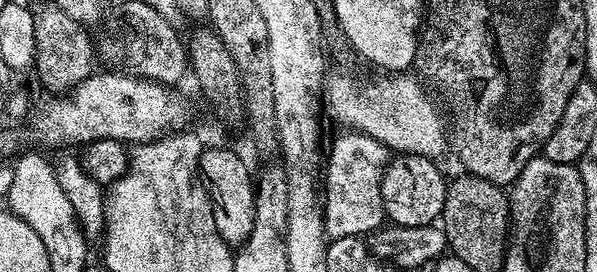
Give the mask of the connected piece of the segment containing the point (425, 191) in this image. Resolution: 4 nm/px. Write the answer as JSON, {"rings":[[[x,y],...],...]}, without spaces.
{"rings":[[[408,153],[398,156],[390,162],[383,172],[381,179],[381,199],[386,220],[392,225],[404,225],[405,227],[421,227],[422,225],[434,225],[443,216],[445,207],[445,195],[447,194],[448,178],[443,178],[443,173],[438,169],[436,162],[429,157],[420,157],[417,153]]]}

